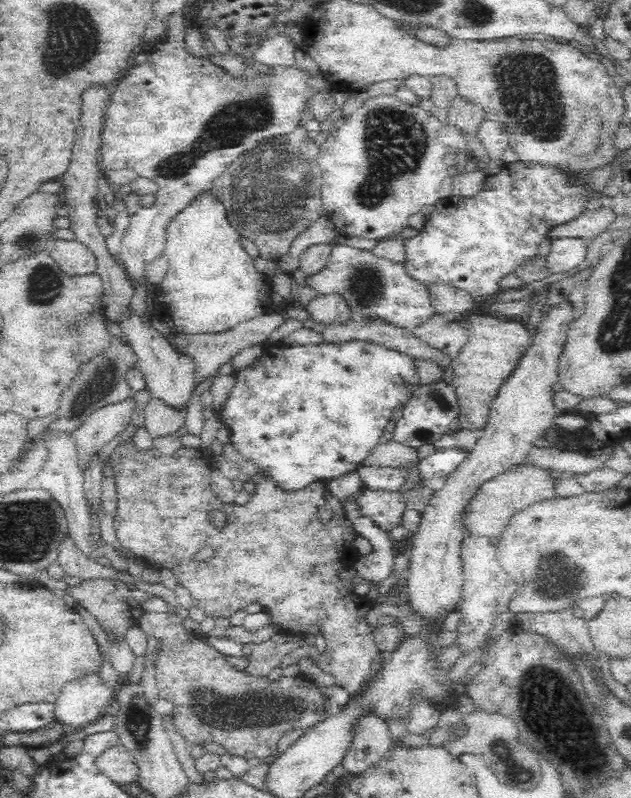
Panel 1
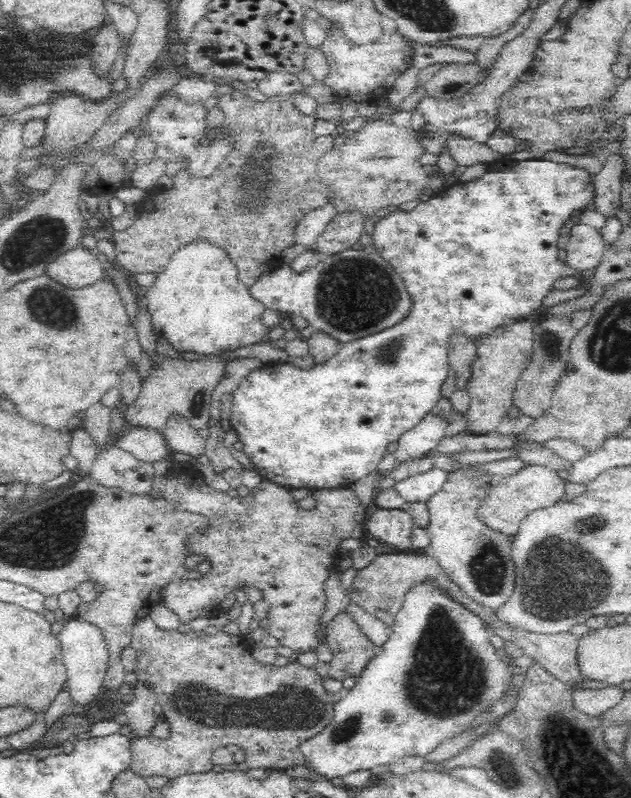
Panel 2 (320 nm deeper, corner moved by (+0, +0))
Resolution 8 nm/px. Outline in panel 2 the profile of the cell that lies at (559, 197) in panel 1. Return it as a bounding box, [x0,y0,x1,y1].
[229,159,595,489]

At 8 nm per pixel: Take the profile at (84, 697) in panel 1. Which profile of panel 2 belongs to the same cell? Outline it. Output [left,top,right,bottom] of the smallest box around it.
[58,618,109,706]

